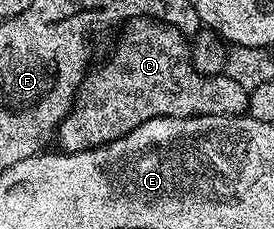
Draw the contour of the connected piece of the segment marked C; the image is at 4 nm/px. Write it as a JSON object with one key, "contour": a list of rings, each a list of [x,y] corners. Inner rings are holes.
{"contour":[[[140,18],[130,21],[122,32],[115,53],[79,85],[71,113],[60,122],[57,144],[62,151],[112,144],[158,116],[242,116],[247,112],[249,92],[227,75],[203,75],[195,69],[188,37],[173,26]]]}

